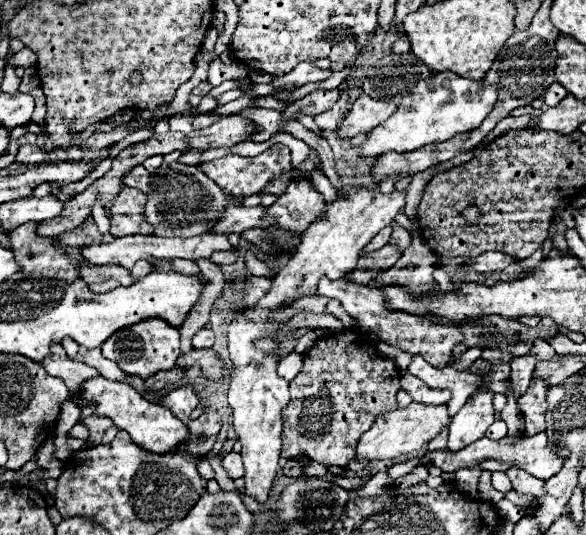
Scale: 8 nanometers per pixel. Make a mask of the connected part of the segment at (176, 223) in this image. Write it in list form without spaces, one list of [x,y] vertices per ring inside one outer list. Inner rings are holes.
[[[172,161],[170,165],[162,165],[154,175],[152,175],[152,183],[150,183],[150,193],[146,193],[146,205],[144,205],[144,215],[146,221],[154,227],[154,235],[160,237],[194,237],[194,235],[202,235],[212,231],[214,223],[220,219],[220,215],[224,215],[226,207],[234,203],[232,195],[226,195],[224,189],[220,189],[210,177],[206,177],[198,167],[194,165],[184,165],[178,161]]]

